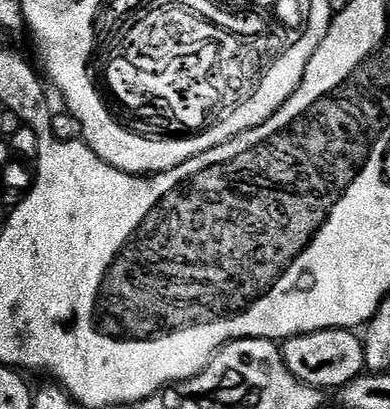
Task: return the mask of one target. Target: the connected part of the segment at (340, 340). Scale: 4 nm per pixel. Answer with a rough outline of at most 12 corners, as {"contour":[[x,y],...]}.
{"contour":[[350,328],[297,334],[280,349],[296,380],[337,391],[366,370]]}

